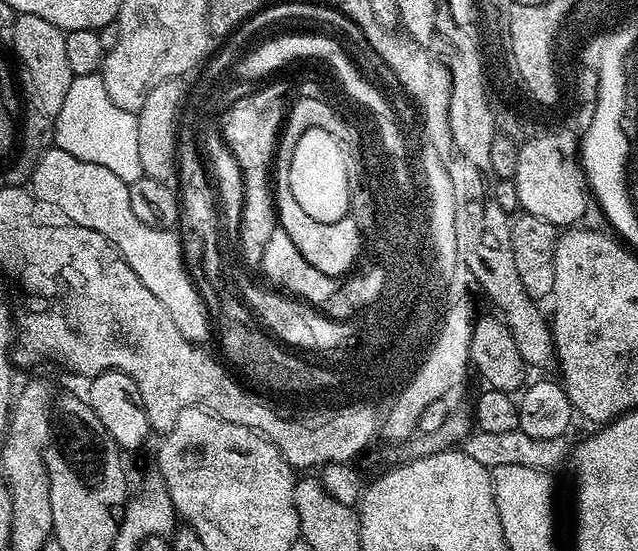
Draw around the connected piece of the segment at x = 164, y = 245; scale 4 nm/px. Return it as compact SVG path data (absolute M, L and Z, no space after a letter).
M51 148L35 164L31 193L37 201L51 204L60 217L83 228L91 228L91 232L99 232L99 236L116 246L123 260L127 260L131 272L135 272L135 276L147 284L151 296L167 308L167 316L171 316L179 333L188 342L205 344L211 319L195 288L193 277L185 267L180 237L173 230L151 228L135 216L135 208L131 208L129 183L119 180L115 172L107 172L107 168L99 168L99 164L87 164L87 160L71 156L71 152Z

